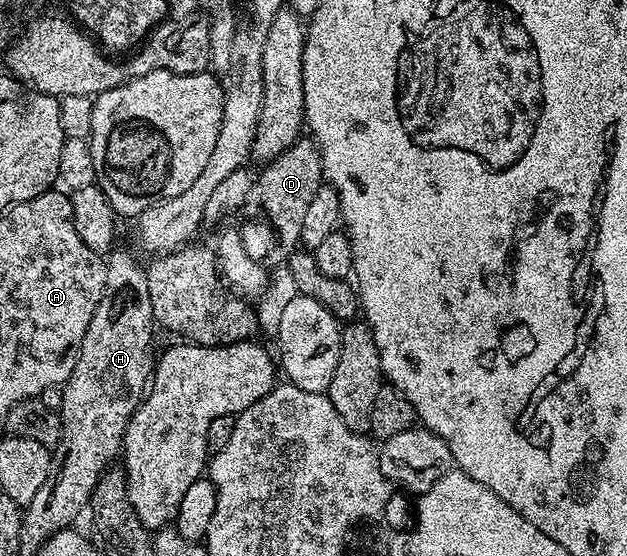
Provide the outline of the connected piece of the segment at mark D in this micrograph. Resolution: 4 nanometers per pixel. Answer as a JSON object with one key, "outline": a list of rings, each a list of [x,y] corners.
{"outline":[[[312,140],[295,142],[285,154],[281,154],[275,162],[265,165],[261,170],[264,171],[255,175],[246,213],[254,221],[269,222],[276,229],[276,239],[265,244],[264,254],[270,261],[284,264],[301,245],[302,223],[306,211],[310,209],[310,200],[314,200],[314,192],[318,192],[325,181],[320,150]]]}

